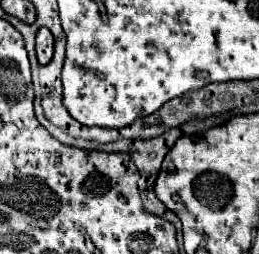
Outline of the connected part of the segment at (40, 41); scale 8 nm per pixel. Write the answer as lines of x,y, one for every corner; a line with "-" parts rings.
39,28
35,50
39,64
49,64
49,60
53,58
53,34
47,28

